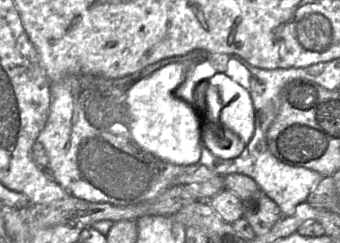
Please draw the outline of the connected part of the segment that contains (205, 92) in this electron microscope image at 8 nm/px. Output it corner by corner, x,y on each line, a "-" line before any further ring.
216,73
208,81
197,85
194,99
202,114
201,138
213,155
229,159
239,155
254,132
254,107
250,93
224,73

